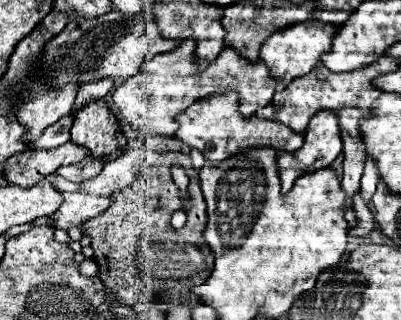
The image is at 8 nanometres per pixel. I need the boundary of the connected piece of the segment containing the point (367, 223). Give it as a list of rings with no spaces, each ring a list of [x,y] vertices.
[[[355,195],[355,215],[359,219],[359,225],[349,229],[349,235],[353,237],[365,237],[369,231],[375,229],[375,221],[373,221],[373,213],[369,211],[369,207],[365,205],[365,201],[361,199],[361,195]]]

